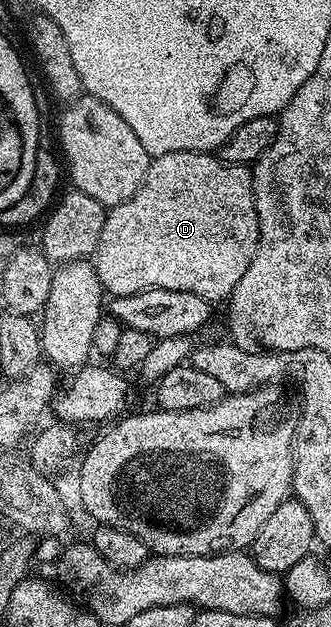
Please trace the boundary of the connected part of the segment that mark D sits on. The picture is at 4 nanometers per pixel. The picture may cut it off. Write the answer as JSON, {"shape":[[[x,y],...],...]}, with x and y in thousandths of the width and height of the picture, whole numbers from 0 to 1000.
{"shape":[[[556,239],[553,242],[505,242],[471,247],[453,257],[450,271],[438,278],[432,293],[381,322],[338,330],[320,340],[311,370],[299,370],[299,389],[287,400],[293,439],[305,448],[308,464],[341,475],[369,475],[387,469],[426,469],[435,463],[514,463],[517,466],[577,466],[634,485],[677,483],[704,467],[710,453],[734,447],[734,434],[758,427],[758,415],[770,415],[770,396],[782,389],[782,344],[770,338],[770,313],[764,311],[764,274],[749,263],[671,258],[644,242]]]}

